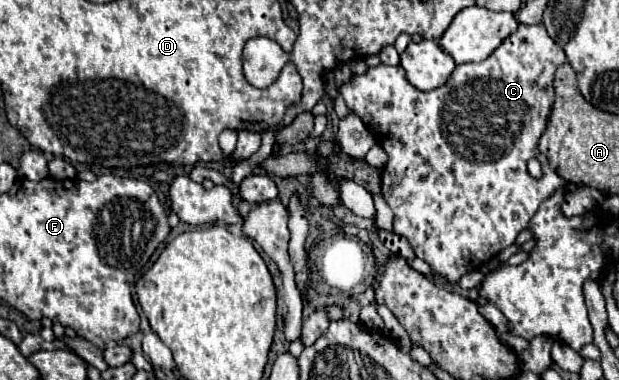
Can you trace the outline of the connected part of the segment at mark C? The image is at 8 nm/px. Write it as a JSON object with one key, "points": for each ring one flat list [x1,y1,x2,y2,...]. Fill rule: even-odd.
{"points":[[518,23,518,29,488,59,458,65,448,83,438,89,420,91,408,83,400,65,388,67,384,63,362,75,352,73,350,81,342,83,340,95,348,111,362,119,388,155,382,171,382,195,394,213,394,231,404,235,416,257,424,259,432,273,444,277,446,283,458,283,462,275,496,259,528,227,540,203,566,187,566,181,548,167,546,157,538,151,538,139,548,125,554,103,554,73,562,63,566,63,566,55,548,37,542,23],[532,157,542,165,540,179,530,177,526,169]]}

